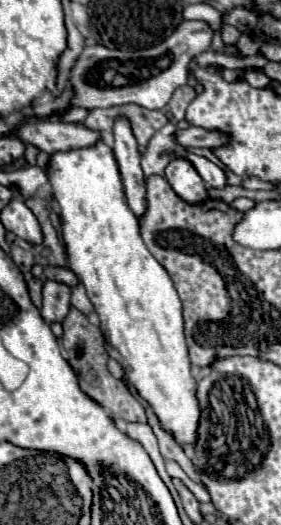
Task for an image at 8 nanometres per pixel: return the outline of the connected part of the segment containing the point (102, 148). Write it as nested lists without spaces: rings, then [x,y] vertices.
[[[103,142],[91,148],[57,152],[51,156],[49,180],[53,186],[53,196],[63,210],[63,240],[67,246],[69,268],[85,284],[87,296],[99,314],[101,332],[105,338],[105,348],[111,358],[115,358],[125,370],[125,378],[135,386],[139,396],[153,408],[159,424],[165,432],[173,436],[179,446],[193,446],[197,442],[199,424],[199,400],[195,396],[197,382],[191,376],[191,362],[187,354],[187,344],[183,336],[181,300],[165,268],[151,256],[139,236],[139,222],[125,202],[125,192],[121,184],[119,166],[115,162],[113,150]]]

